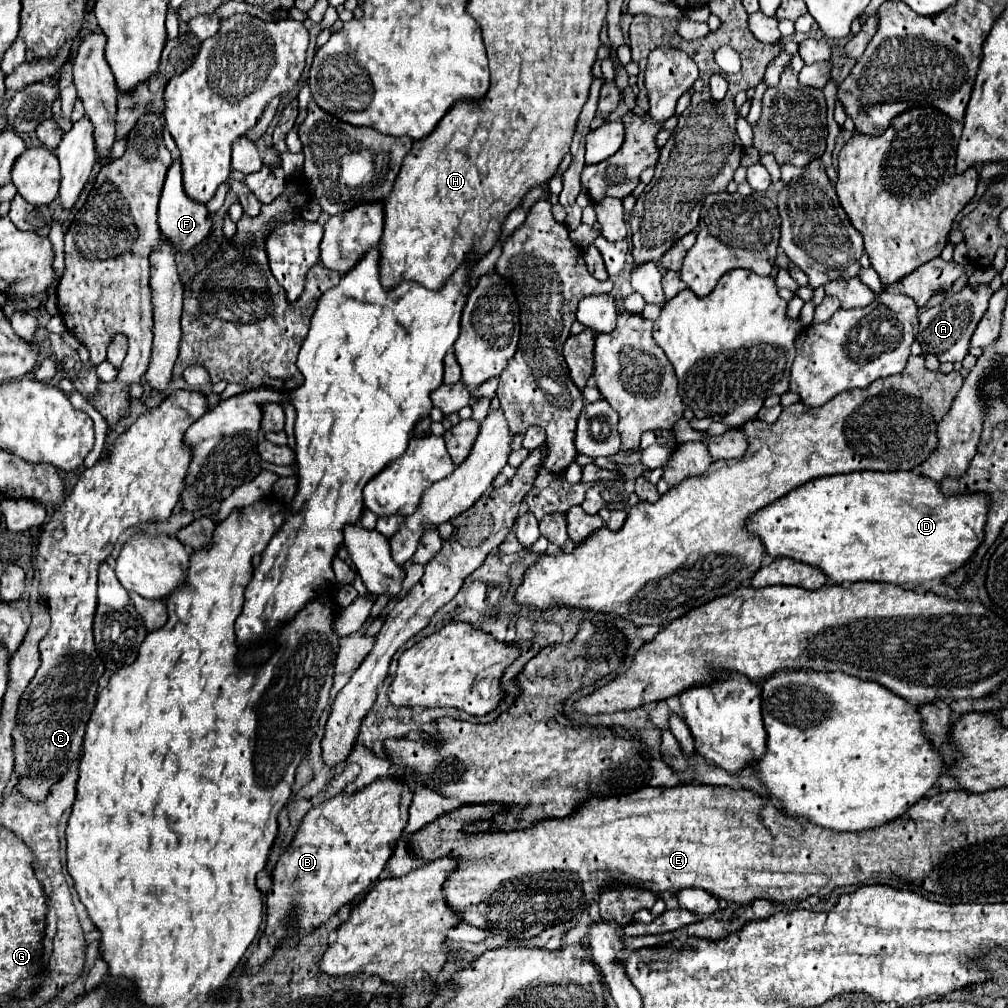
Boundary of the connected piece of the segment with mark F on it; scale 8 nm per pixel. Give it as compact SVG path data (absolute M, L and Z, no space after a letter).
M172 163L172 167L166 175L166 183L164 183L160 207L158 207L158 227L160 227L162 237L166 241L170 241L178 253L188 253L190 249L200 245L204 241L204 237L210 237L210 233L212 233L212 215L208 213L206 205L194 203L182 189L180 163Z

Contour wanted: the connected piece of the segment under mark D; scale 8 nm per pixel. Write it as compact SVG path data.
M852 471L818 477L754 513L752 519L748 519L748 527L762 539L770 557L790 557L816 565L838 585L844 581L884 581L902 585L944 579L964 567L982 545L990 497L984 493L944 497L940 485L936 485L938 483L916 471Z

